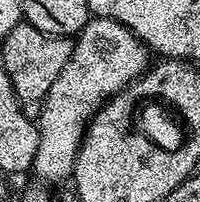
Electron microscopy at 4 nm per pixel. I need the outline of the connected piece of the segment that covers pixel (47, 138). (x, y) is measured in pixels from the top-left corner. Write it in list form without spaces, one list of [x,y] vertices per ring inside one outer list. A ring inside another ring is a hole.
[[[92,17],[83,25],[74,43],[69,64],[53,80],[53,88],[49,88],[49,96],[45,96],[37,115],[39,139],[33,174],[43,182],[72,177],[75,158],[91,118],[112,95],[137,81],[149,68],[148,47],[130,28],[115,20]]]

